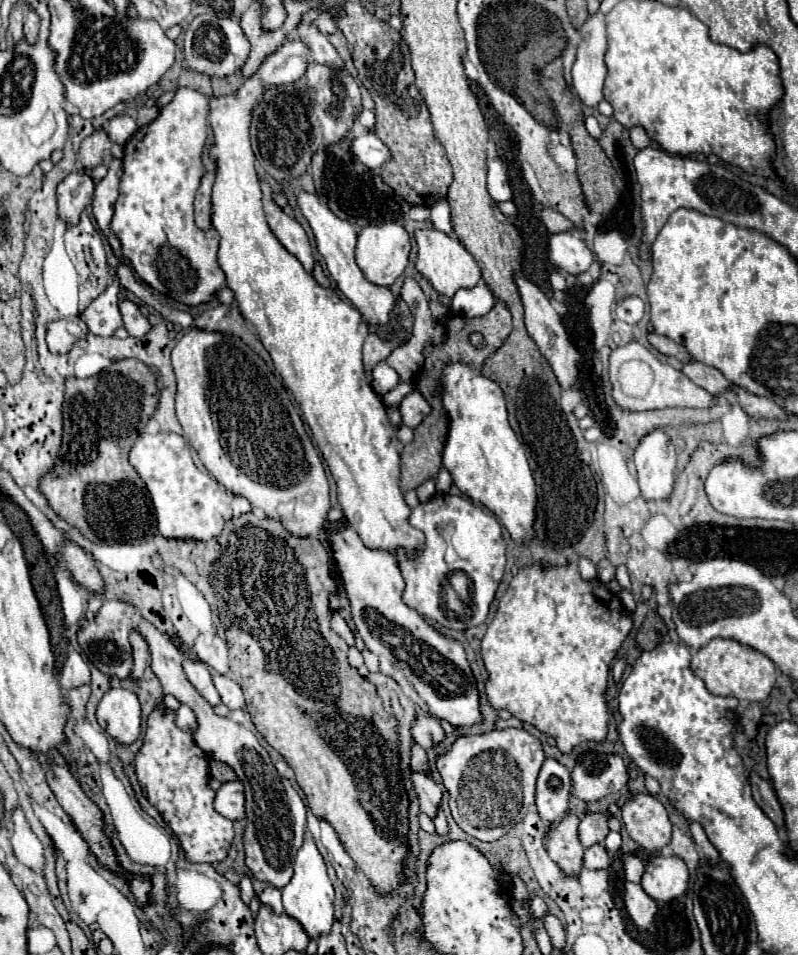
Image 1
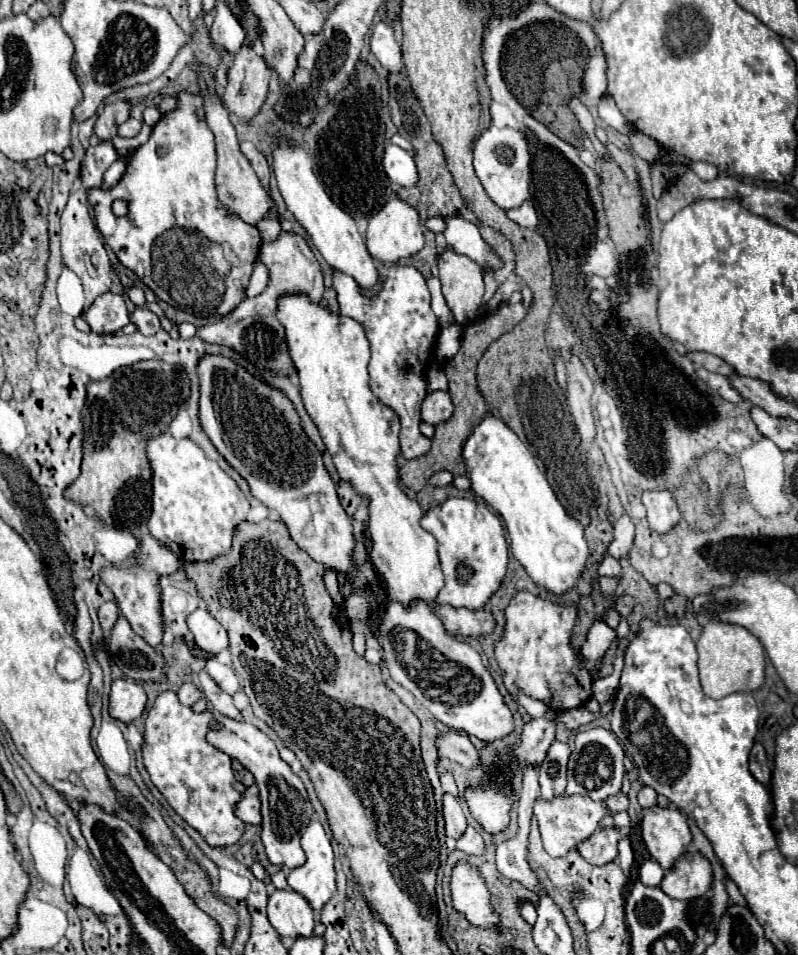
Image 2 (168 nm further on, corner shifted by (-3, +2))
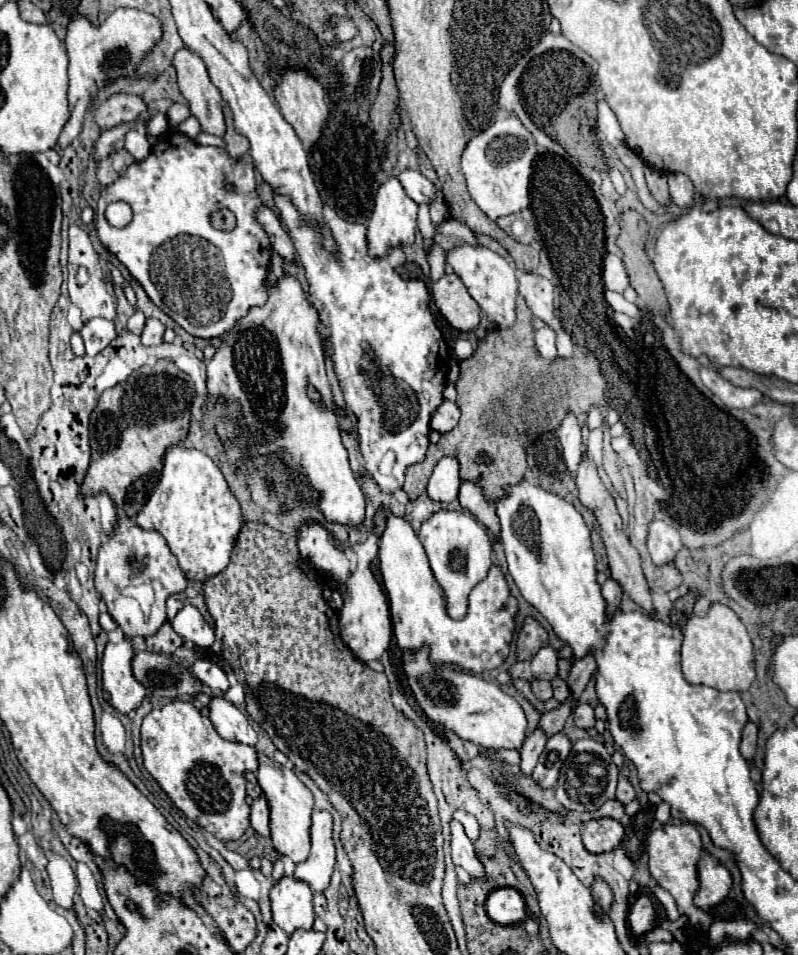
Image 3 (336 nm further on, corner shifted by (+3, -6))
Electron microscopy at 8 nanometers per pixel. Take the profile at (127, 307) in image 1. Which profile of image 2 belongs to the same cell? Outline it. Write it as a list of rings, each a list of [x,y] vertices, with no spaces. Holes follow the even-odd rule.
[[[136,307],[132,313],[132,321],[138,325],[138,331],[144,335],[154,335],[160,329],[160,319],[146,307]]]

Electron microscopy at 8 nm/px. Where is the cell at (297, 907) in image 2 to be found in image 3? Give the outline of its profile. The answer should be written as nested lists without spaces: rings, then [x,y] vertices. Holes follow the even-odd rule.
[[[282,877],[270,889],[272,919],[278,927],[292,935],[296,929],[312,929],[314,909],[312,909],[312,891],[304,881],[294,877]]]

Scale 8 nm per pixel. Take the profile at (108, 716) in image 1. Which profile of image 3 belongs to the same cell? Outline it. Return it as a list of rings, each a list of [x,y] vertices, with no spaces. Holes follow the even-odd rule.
[[[122,641],[120,645],[108,643],[102,657],[104,699],[122,715],[138,709],[146,697],[146,689],[132,675],[132,657],[134,649],[130,641]]]

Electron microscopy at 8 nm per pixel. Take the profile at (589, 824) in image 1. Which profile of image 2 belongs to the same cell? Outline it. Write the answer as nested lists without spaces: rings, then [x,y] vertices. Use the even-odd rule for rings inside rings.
[[[616,793],[616,795],[608,797],[604,803],[606,803],[606,807],[612,811],[612,815],[614,815],[614,813],[624,811],[624,809],[628,807],[628,795],[624,795],[624,793]]]

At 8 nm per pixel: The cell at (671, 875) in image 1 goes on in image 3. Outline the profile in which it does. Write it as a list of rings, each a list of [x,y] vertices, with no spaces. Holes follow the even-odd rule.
[[[702,851],[698,859],[698,883],[700,885],[694,893],[694,905],[708,909],[728,895],[732,877],[726,867],[718,865],[708,853]]]

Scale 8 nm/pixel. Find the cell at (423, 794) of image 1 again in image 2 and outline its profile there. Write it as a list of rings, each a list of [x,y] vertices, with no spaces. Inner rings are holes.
[[[444,795],[444,821],[446,821],[446,835],[452,839],[460,839],[468,827],[460,803],[452,795]]]

